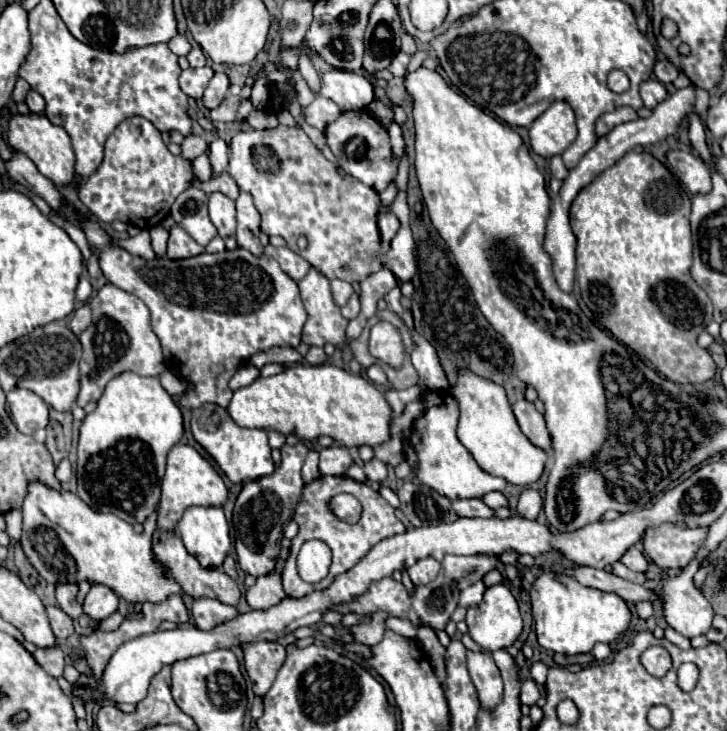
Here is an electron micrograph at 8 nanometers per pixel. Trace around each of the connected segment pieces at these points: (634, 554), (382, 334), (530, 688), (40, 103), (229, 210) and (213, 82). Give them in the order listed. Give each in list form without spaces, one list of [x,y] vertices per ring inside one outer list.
[[[630,547],[622,557],[620,557],[620,563],[624,563],[628,569],[632,569],[632,571],[646,571],[648,569],[648,561],[646,561],[646,557],[644,557],[644,553],[640,551],[640,549],[636,549],[636,547]]]
[[[386,321],[376,323],[370,333],[370,353],[392,367],[400,367],[404,361],[404,347],[400,333]]]
[[[532,679],[522,681],[522,693],[520,693],[520,701],[524,705],[534,705],[540,699],[540,691],[536,687],[536,683]]]
[[[28,91],[26,95],[26,105],[32,113],[44,113],[44,99],[36,91]]]
[[[212,193],[210,201],[208,201],[208,209],[210,209],[210,219],[214,223],[214,227],[218,229],[220,237],[232,237],[236,233],[236,209],[234,209],[234,201],[228,199],[226,195],[220,193]]]
[[[214,73],[214,77],[210,79],[206,91],[204,91],[204,97],[202,97],[202,103],[206,109],[216,109],[226,93],[228,93],[228,87],[230,87],[230,79],[226,73]]]

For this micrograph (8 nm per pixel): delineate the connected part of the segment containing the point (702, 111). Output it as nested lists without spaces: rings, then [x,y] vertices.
[[[696,89],[696,115],[702,119],[702,123],[708,113],[708,101],[710,101],[710,95],[704,89]]]

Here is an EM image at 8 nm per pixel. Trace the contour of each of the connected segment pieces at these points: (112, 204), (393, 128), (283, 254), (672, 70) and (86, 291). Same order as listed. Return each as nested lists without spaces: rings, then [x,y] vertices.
[[[130,117],[108,137],[102,165],[94,175],[78,181],[78,193],[82,203],[104,223],[122,221],[140,229],[150,229],[160,225],[170,213],[174,199],[192,185],[194,177],[192,161],[172,155],[160,131],[150,121],[144,117]]]
[[[390,123],[388,133],[390,133],[390,143],[392,143],[392,153],[396,155],[396,159],[400,159],[404,155],[404,139],[402,139],[400,125],[398,123]]]
[[[266,245],[264,247],[264,253],[270,255],[270,257],[274,257],[280,263],[282,271],[288,277],[292,277],[294,281],[300,281],[310,271],[310,263],[306,259],[302,259],[298,253],[290,251],[288,247],[272,247],[272,245]]]
[[[662,59],[654,65],[654,75],[662,83],[672,83],[678,77],[678,69],[668,59]]]
[[[80,277],[80,283],[78,283],[78,287],[76,287],[76,299],[78,299],[78,301],[88,301],[90,295],[92,295],[92,285],[90,285],[90,281],[84,279],[84,277]]]

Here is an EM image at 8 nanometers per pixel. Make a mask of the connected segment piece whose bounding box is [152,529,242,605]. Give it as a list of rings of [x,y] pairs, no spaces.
[[[160,529],[154,531],[154,543],[152,543],[152,549],[154,549],[154,555],[158,561],[162,561],[168,571],[172,573],[172,577],[182,585],[184,593],[190,595],[190,597],[210,597],[210,599],[216,599],[220,603],[226,603],[226,605],[238,605],[242,593],[238,589],[238,583],[234,579],[230,579],[222,569],[204,569],[200,567],[200,563],[186,551],[182,539],[174,533],[164,533]]]

